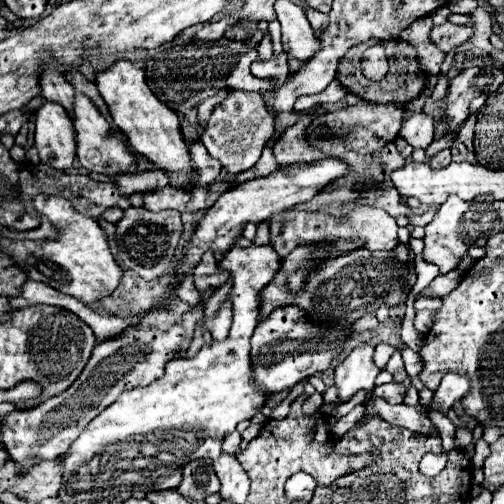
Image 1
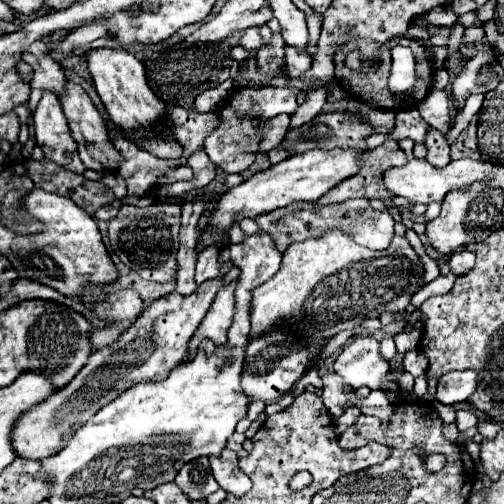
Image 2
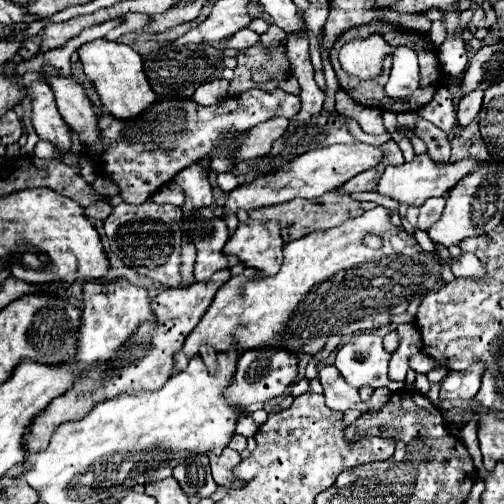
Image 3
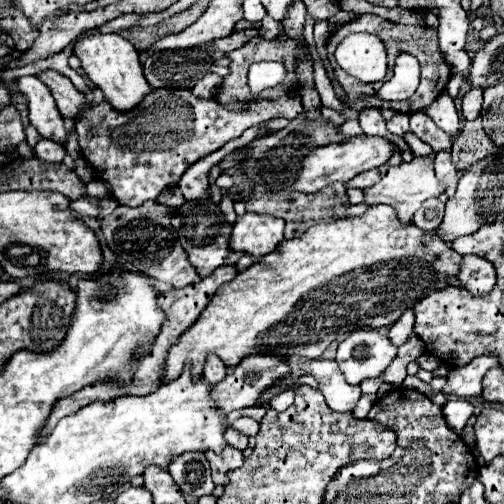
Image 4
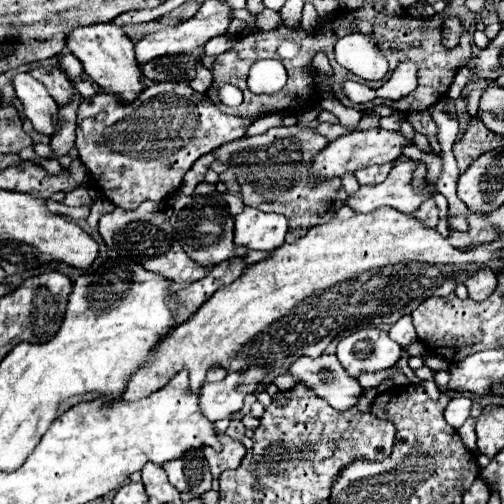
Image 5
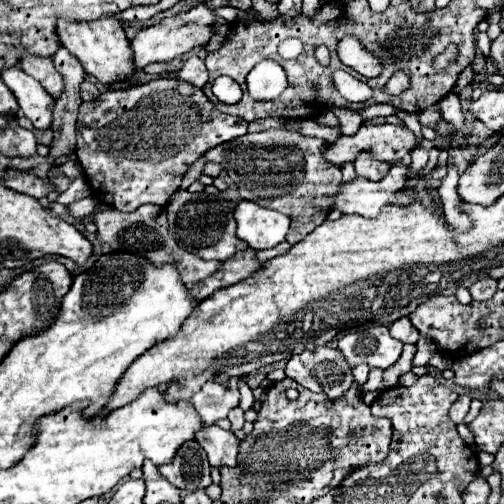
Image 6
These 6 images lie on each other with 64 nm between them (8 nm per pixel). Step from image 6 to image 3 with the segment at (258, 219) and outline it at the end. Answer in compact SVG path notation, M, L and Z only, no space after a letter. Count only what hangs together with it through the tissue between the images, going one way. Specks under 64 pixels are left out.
M248 220L242 222L224 246L224 252L238 256L246 266L262 270L262 274L276 274L282 264L282 236L280 224Z

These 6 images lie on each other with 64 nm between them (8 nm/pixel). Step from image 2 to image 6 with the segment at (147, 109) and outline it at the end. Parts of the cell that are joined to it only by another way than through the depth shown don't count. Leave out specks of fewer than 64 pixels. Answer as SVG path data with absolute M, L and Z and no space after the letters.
M104 16L90 22L68 22L58 18L56 34L62 46L80 60L90 76L96 76L104 84L114 84L132 74L132 50L128 48L128 38L116 16Z

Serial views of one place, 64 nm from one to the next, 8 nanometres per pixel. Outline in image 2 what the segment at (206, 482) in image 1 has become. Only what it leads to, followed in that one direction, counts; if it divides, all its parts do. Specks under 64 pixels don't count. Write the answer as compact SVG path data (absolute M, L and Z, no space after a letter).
M194 458L188 464L180 468L174 482L180 486L184 494L188 494L192 500L204 500L210 494L214 494L220 486L212 476L208 458Z

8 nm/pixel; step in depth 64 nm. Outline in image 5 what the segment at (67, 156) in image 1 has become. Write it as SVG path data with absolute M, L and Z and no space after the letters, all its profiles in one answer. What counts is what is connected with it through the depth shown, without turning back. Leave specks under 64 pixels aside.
M16 74L12 78L12 86L14 86L16 96L20 98L20 102L24 106L24 114L32 122L34 130L50 136L52 128L56 128L58 104L46 92L44 84L40 84L30 74Z

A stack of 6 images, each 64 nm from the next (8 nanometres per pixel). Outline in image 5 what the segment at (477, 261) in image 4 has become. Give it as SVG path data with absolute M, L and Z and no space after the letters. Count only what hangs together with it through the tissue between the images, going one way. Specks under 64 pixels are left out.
M484 268L478 274L470 276L470 280L466 280L466 288L468 288L468 296L472 300L484 300L494 292L496 276L492 272L488 272L488 268Z

